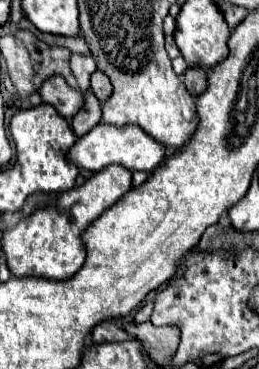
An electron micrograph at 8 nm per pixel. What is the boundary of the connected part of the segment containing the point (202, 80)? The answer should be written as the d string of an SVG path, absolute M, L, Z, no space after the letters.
M193 66L193 68L187 68L187 70L185 70L183 82L185 82L189 94L199 96L199 94L203 94L203 90L207 88L207 74L205 74L203 68Z

